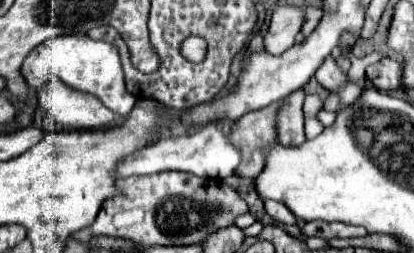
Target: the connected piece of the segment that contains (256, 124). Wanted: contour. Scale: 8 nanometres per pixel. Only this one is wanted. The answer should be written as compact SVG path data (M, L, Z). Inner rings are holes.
M271 104L263 110L249 112L233 124L233 144L241 148L241 164L237 176L255 178L263 168L263 148L277 140L275 114L279 104Z

